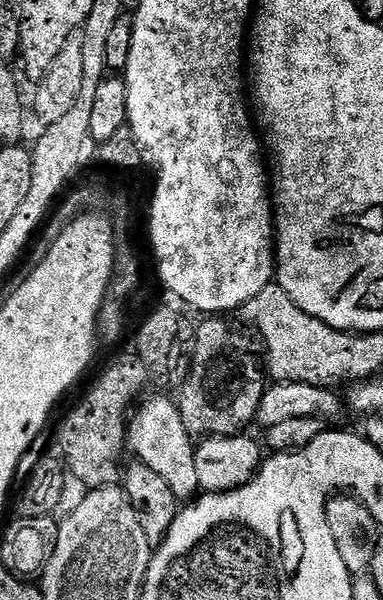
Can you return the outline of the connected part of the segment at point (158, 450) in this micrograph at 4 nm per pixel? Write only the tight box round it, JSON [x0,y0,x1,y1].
[126,396,200,501]

